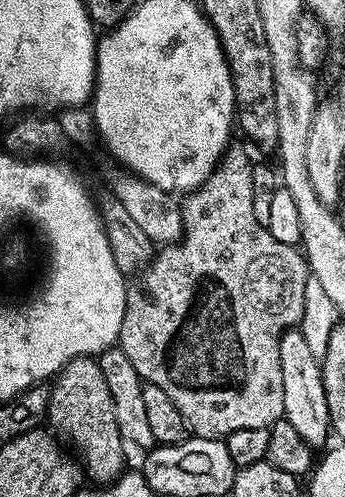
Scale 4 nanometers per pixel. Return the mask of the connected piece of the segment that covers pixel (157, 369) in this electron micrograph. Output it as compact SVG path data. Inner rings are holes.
M229 147L224 157L217 164L210 178L201 188L193 188L182 200L184 214L184 234L175 244L161 247L153 255L151 264L139 273L138 279L128 289L126 310L122 318L122 330L118 346L130 358L134 370L138 370L145 384L158 386L170 394L170 402L178 406L178 414L186 422L189 433L202 440L224 440L234 430L247 430L254 426L271 428L275 420L284 415L284 395L282 394L282 362L280 361L280 339L284 333L295 329L303 318L303 303L306 295L306 282L310 277L308 261L299 247L278 242L270 234L268 225L254 218L254 182L252 181L253 157L250 158L242 149Z

